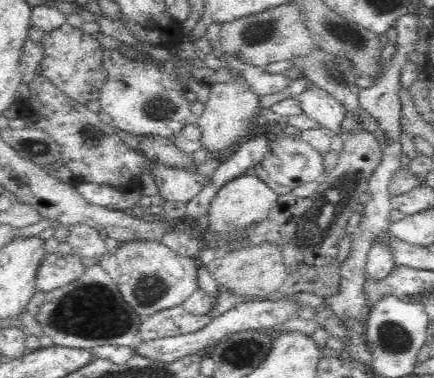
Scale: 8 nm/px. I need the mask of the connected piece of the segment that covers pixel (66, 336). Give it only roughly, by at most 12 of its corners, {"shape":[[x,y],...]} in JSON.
{"shape":[[98,263],[44,293],[53,344],[137,347],[146,319]]}

